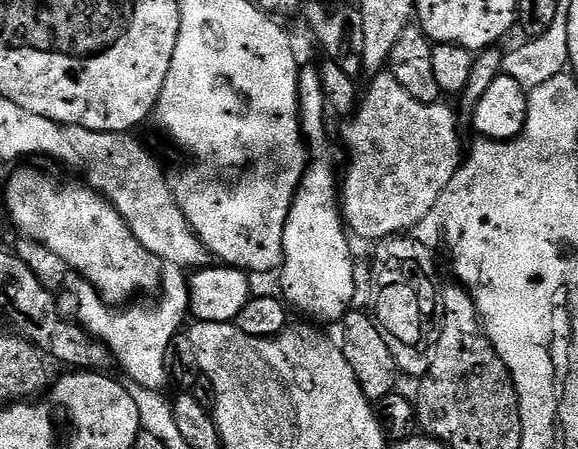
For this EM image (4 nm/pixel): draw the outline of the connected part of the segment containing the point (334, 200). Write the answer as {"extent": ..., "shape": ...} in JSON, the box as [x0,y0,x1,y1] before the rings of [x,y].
{"extent":[281,65,355,324],"shape":[[[304,65],[299,72],[299,126],[311,159],[287,217],[281,275],[286,305],[292,311],[300,310],[307,317],[304,319],[315,324],[342,323],[355,298],[355,258],[351,255],[352,239],[341,209],[341,178],[335,175],[335,158],[327,143],[327,116],[329,107],[319,71],[315,66]]]}

